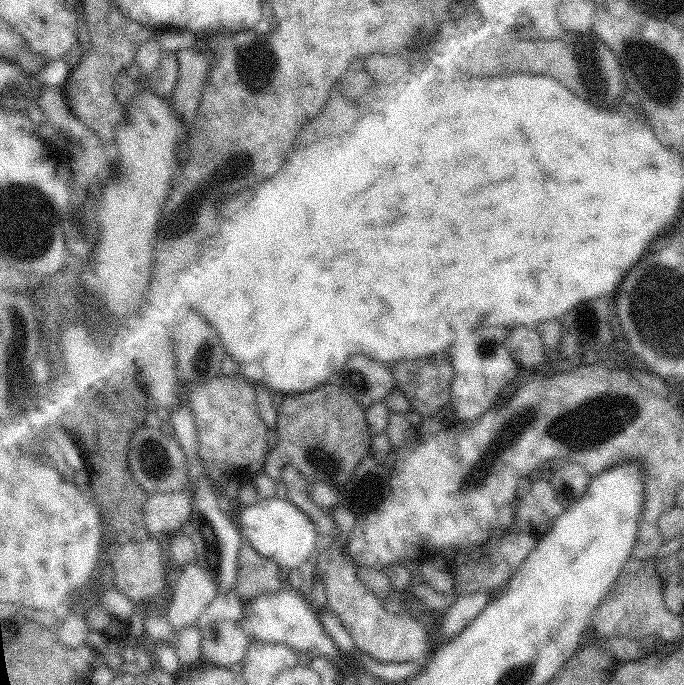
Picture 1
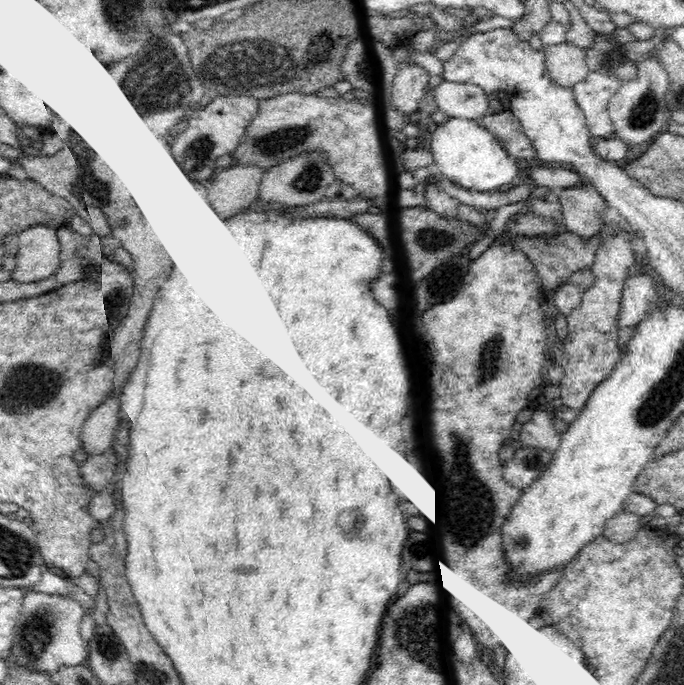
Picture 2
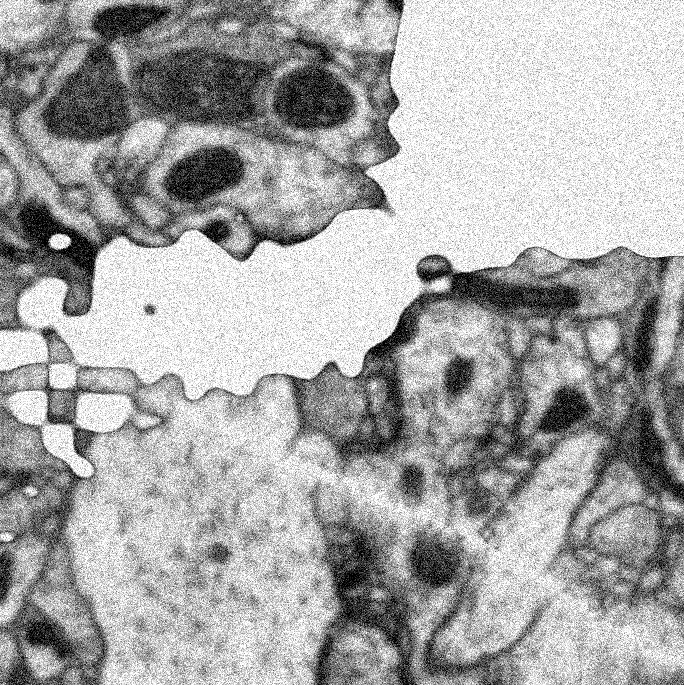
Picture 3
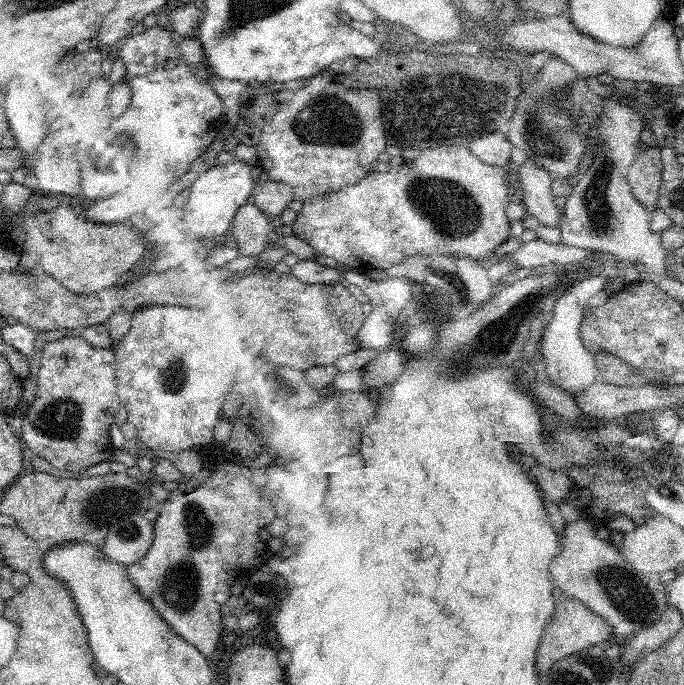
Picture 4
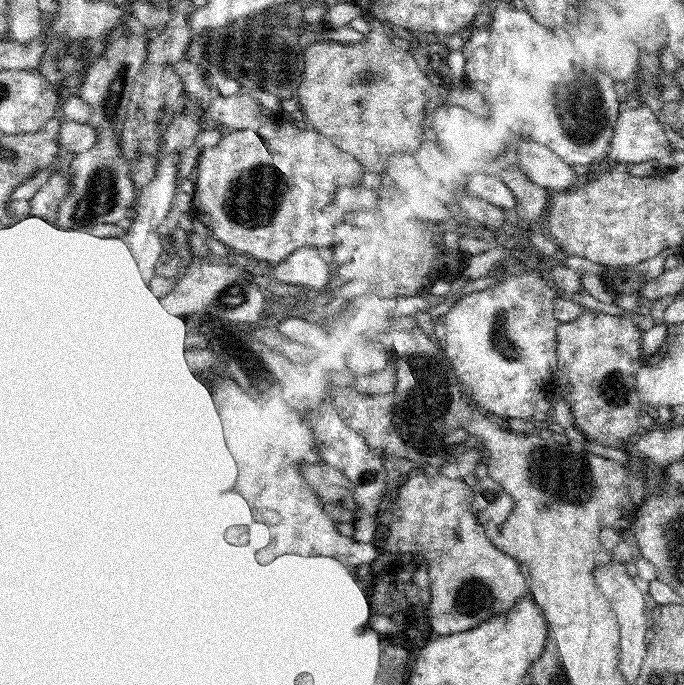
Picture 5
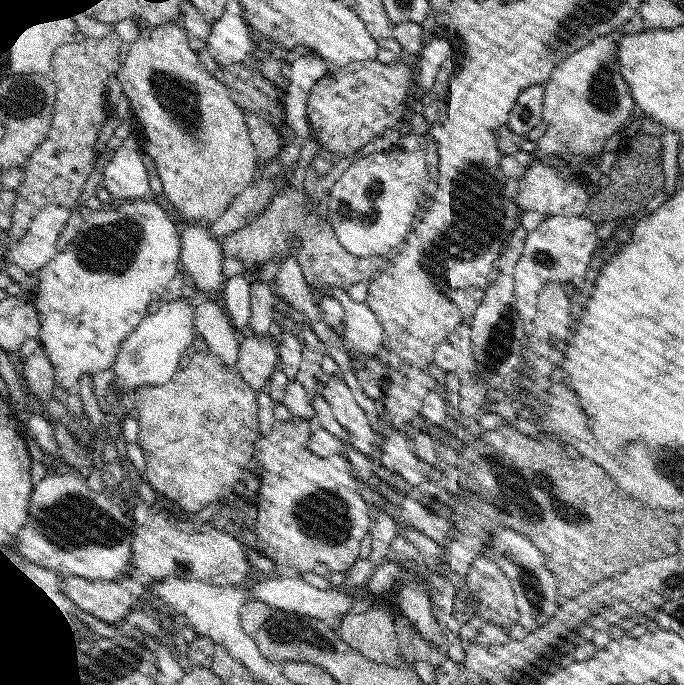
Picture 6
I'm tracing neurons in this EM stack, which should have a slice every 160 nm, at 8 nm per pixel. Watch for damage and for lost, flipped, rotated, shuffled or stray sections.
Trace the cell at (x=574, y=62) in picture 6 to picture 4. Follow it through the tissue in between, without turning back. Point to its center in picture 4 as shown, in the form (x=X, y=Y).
(x=207, y=529)

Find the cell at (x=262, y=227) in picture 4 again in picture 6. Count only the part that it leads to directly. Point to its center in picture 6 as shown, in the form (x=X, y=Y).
(x=210, y=321)

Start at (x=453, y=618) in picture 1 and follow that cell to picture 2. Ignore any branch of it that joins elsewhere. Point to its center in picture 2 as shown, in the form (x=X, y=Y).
(x=641, y=298)

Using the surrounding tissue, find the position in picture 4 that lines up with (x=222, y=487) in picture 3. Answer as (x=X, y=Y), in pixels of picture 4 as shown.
(x=404, y=513)

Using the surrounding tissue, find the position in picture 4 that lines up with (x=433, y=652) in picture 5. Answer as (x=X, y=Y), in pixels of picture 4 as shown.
(x=211, y=666)

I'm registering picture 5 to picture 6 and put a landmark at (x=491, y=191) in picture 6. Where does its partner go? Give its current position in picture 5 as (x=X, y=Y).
(x=439, y=470)

